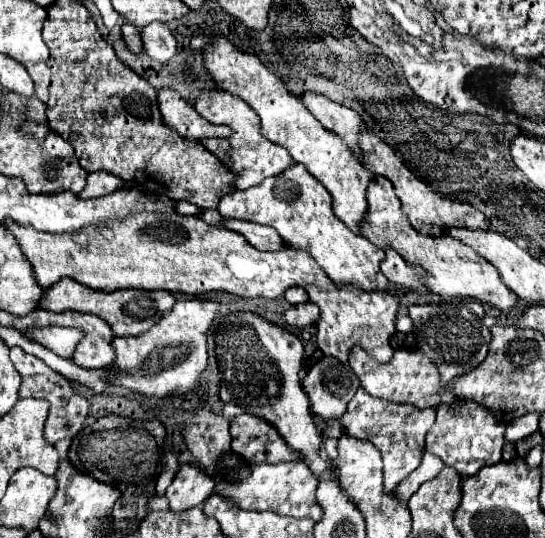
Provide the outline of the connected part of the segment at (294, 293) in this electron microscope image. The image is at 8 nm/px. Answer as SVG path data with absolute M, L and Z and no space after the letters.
M289 288L285 294L283 294L283 298L289 302L289 304L299 304L299 302L307 302L309 300L309 296L307 296L307 292L303 290L303 288Z

